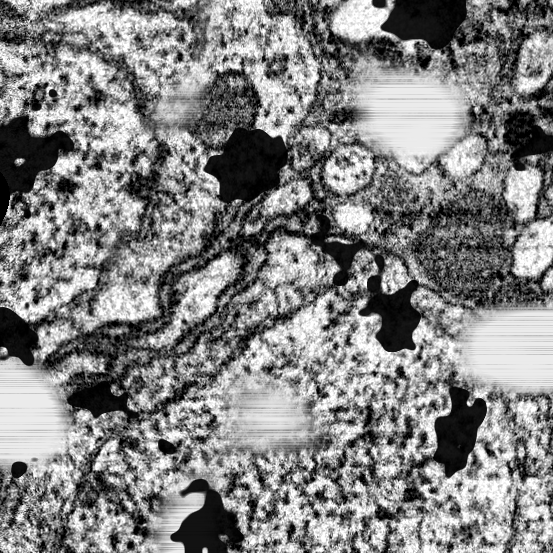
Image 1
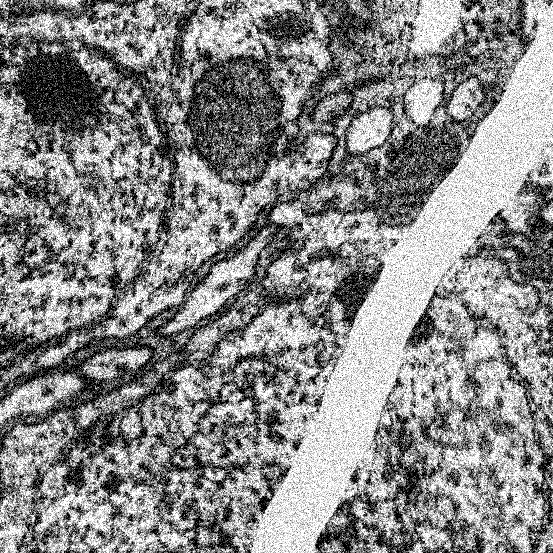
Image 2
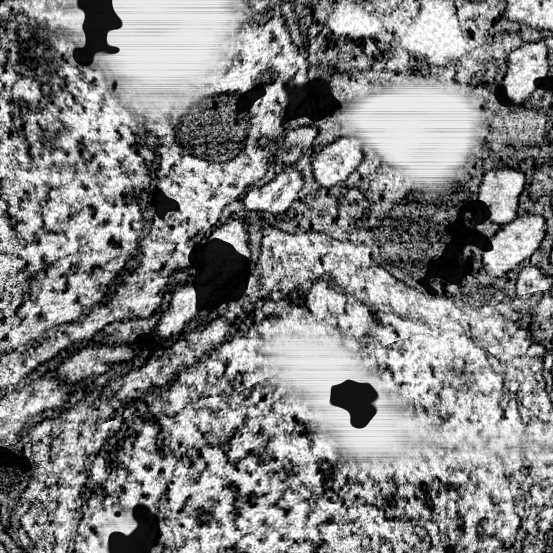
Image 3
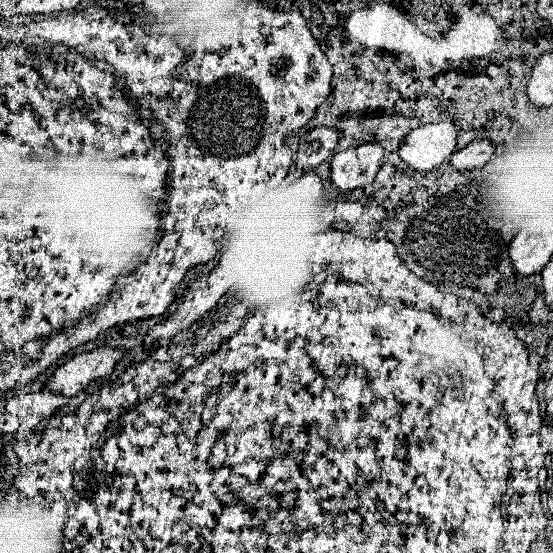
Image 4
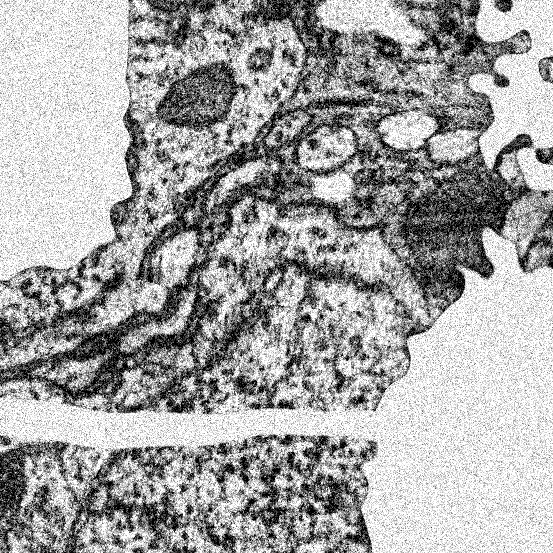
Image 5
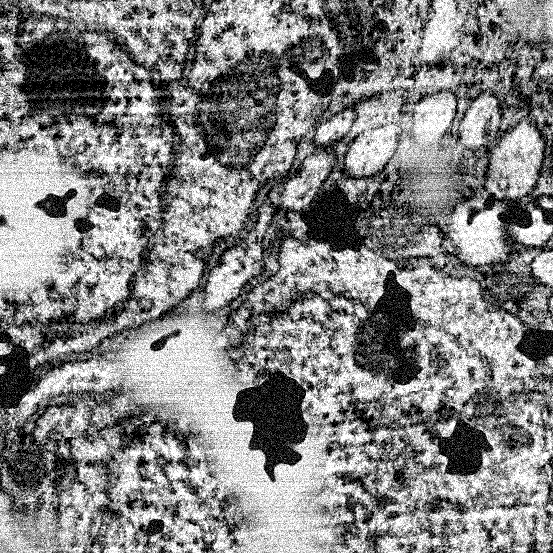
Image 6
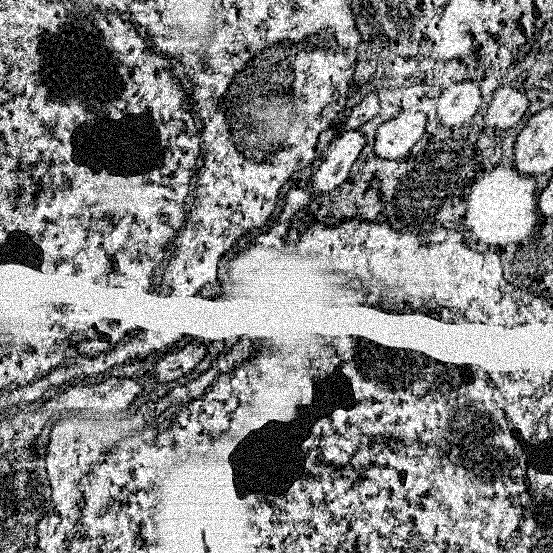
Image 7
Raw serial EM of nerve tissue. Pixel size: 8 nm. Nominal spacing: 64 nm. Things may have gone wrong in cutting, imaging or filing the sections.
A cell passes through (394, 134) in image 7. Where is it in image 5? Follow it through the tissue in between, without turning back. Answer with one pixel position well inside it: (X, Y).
(332, 145)

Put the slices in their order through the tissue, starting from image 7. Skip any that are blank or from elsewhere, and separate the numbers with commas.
7, 6, 2, 3, 4, 1, 5

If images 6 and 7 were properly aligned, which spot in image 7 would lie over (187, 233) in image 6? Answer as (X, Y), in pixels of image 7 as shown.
(207, 220)

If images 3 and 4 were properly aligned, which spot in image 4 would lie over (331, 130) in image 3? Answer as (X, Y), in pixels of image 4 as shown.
(360, 134)

